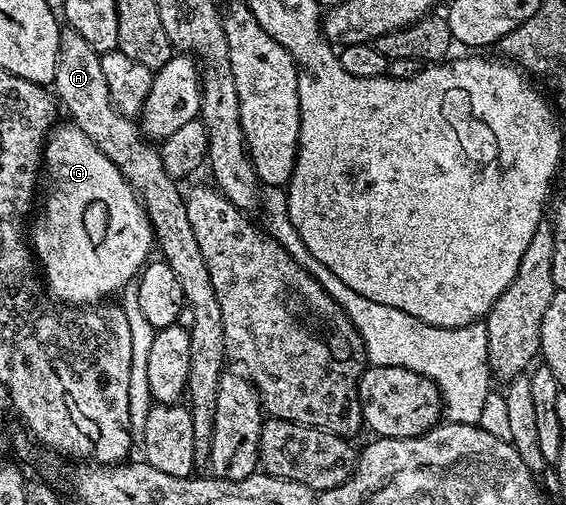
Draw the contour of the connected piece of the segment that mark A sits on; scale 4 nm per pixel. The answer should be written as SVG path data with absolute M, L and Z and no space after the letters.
M63 27L56 54L52 92L64 112L70 115L67 117L77 128L84 130L84 134L88 134L88 138L101 150L104 158L108 158L108 162L112 162L112 166L120 170L120 174L145 206L150 224L154 227L157 251L162 251L159 252L161 259L172 266L172 274L176 274L180 281L180 290L184 290L185 307L193 311L193 325L188 338L190 365L186 396L192 418L194 462L195 465L206 466L210 463L216 390L220 388L220 378L228 364L224 346L224 317L220 314L220 302L216 302L216 290L212 290L212 278L208 278L204 254L200 254L196 234L192 234L192 222L188 222L184 192L178 189L181 187L164 170L161 151L143 137L141 127L131 117L125 116L110 101L108 82L104 82L104 70L100 67L101 61L99 52L91 44L84 42L84 38L80 38L74 28Z

